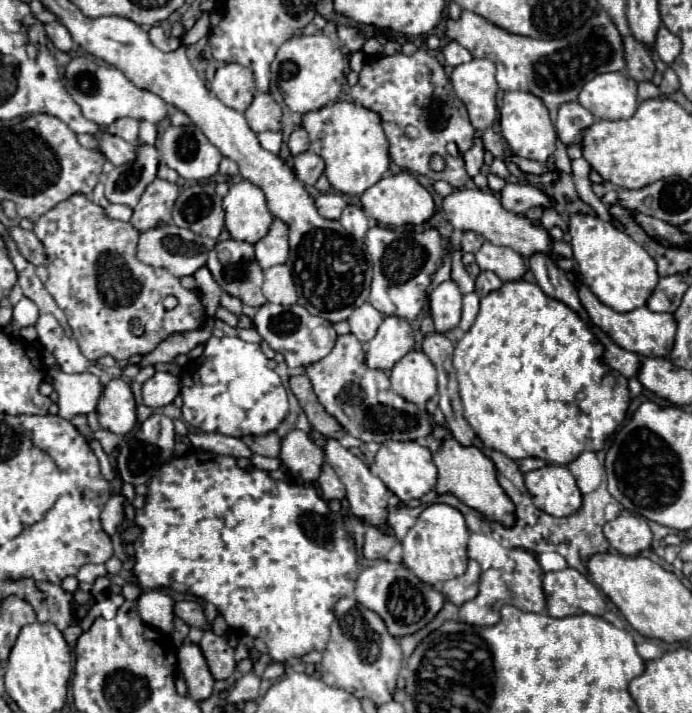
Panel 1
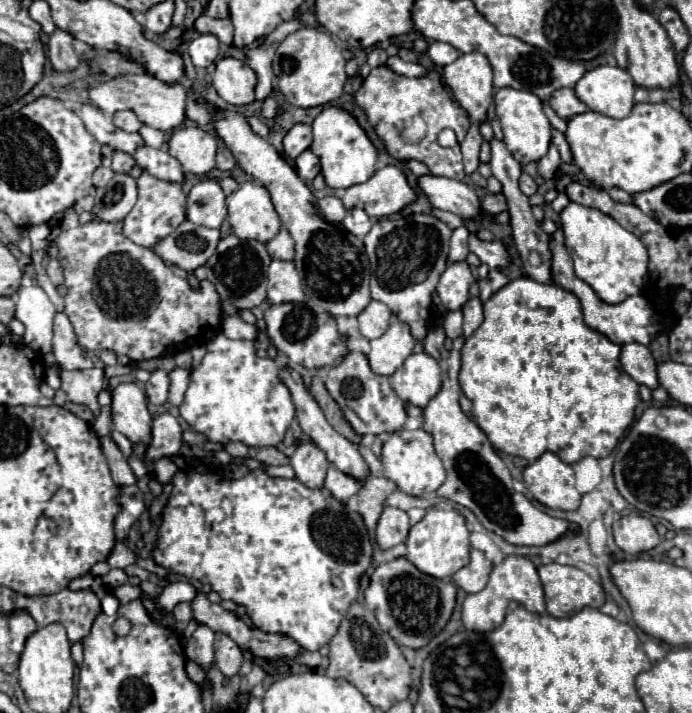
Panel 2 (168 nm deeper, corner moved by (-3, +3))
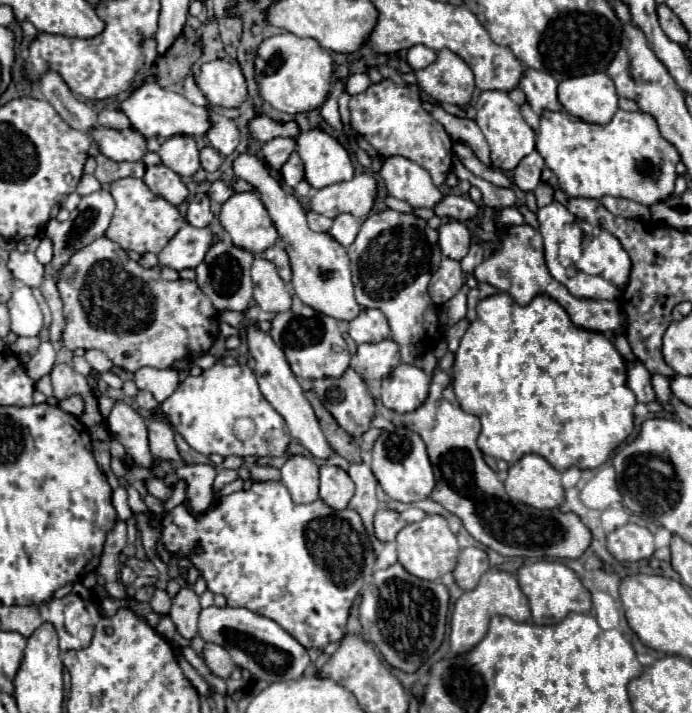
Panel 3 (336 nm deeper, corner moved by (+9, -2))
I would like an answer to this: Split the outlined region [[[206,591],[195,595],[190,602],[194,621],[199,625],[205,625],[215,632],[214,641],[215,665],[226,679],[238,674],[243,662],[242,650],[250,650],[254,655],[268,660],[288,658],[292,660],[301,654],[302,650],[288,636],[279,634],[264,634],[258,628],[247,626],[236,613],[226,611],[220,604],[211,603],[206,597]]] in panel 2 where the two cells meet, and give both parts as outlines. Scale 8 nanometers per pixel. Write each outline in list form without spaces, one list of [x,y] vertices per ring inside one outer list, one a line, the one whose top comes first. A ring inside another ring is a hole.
[[[206,591],[195,595],[194,599],[190,602],[192,615],[194,621],[199,625],[205,625],[212,629],[215,633],[225,633],[231,637],[236,644],[241,647],[241,650],[250,650],[254,655],[268,660],[277,660],[279,658],[288,658],[292,660],[301,654],[302,650],[292,639],[288,636],[279,634],[264,634],[258,628],[250,628],[247,626],[236,613],[226,611],[220,604],[211,603],[206,597]]]
[[[215,633],[215,665],[226,679],[238,674],[243,662],[243,652],[241,647],[225,635],[225,633]]]

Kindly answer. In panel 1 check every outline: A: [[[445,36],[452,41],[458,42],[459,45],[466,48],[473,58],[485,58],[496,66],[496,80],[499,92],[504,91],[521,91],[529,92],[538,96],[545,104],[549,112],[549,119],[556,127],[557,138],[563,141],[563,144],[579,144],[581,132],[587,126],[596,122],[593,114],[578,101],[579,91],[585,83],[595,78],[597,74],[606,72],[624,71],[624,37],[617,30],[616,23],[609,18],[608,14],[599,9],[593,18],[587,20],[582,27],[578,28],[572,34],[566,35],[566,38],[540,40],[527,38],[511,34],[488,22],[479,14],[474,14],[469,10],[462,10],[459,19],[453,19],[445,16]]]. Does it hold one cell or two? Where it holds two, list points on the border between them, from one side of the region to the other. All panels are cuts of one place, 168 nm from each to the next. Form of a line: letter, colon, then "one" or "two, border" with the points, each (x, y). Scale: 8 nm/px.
A: two, border (577, 101), (566, 101), (562, 104), (556, 111), (554, 122)

